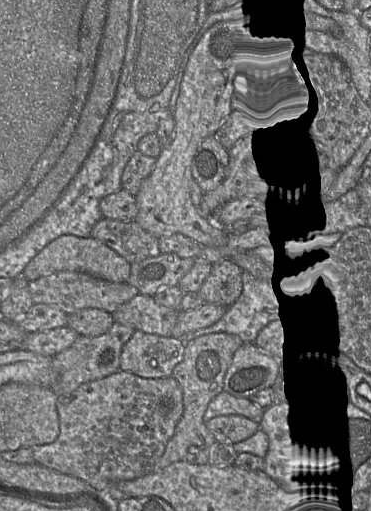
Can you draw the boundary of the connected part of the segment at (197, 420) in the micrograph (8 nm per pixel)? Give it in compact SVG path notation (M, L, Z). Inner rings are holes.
M212 333L197 337L185 344L183 360L175 366L172 373L172 377L178 381L183 391L184 412L163 455L156 461L153 472L172 463L186 460L189 448L192 446L207 450L216 442L215 437L206 428L203 417L210 401L223 391L224 377L233 355L243 343L237 335Z

